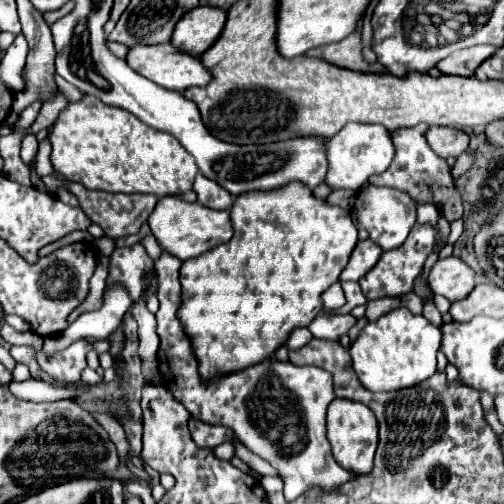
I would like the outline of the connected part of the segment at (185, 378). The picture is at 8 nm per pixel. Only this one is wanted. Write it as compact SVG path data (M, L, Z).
M165 250L155 260L159 282L157 296L161 304L155 314L157 336L161 340L157 358L163 386L171 390L171 394L191 412L193 418L231 428L241 444L275 466L281 474L281 480L285 482L283 492L287 502L303 496L311 488L333 492L351 480L351 474L335 462L329 440L323 434L327 432L327 406L335 400L333 376L327 370L319 366L295 366L291 362L265 360L211 384L201 384L191 342L183 334L181 322L177 318L177 308L181 304L179 268L181 260Z

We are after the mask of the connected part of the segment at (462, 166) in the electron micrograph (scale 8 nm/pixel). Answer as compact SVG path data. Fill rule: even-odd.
M465 152L465 154L461 154L461 156L457 158L455 168L453 168L453 176L459 178L461 174L465 174L465 172L471 168L471 164L473 164L473 152Z

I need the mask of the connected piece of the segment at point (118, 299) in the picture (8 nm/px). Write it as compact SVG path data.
M107 288L103 306L97 312L91 314L81 314L67 330L55 336L45 336L45 346L43 352L47 356L53 356L55 352L61 352L67 348L67 344L73 344L75 340L83 338L97 338L97 340L107 340L117 326L121 324L125 312L131 308L133 300L127 296L123 288Z

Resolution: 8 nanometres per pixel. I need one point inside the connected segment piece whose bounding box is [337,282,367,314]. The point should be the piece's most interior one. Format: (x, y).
(354, 295)

